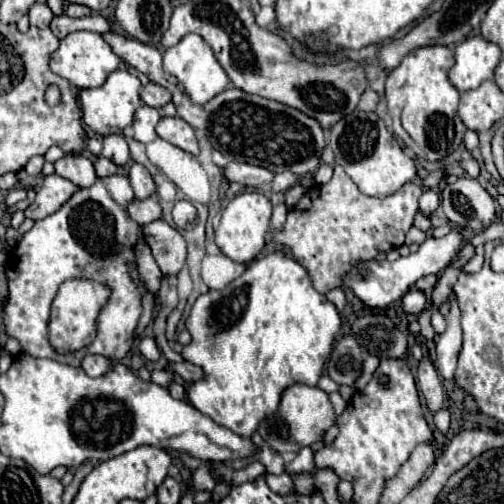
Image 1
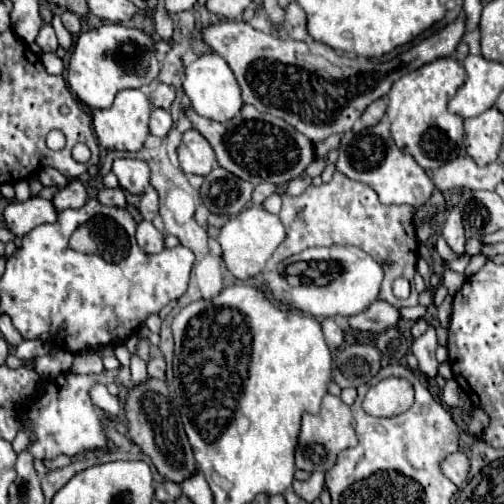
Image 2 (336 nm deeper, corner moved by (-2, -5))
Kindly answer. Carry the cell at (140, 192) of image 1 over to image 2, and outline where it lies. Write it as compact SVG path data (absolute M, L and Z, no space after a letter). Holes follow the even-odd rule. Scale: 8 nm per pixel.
M147 187L147 191L143 193L141 197L141 203L139 203L139 213L143 219L147 221L153 221L153 217L157 215L159 211L159 199L157 199L157 191L153 187Z

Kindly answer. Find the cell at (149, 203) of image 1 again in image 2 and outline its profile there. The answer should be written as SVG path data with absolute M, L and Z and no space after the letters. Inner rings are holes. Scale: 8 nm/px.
M139 221L137 225L137 243L145 253L161 253L165 249L163 233L151 221Z

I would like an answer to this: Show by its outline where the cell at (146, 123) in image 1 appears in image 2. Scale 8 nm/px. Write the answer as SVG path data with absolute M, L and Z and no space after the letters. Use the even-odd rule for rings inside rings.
M153 109L153 113L151 113L151 121L149 121L151 135L165 139L171 127L173 127L173 119L171 119L171 115L169 115L165 109Z

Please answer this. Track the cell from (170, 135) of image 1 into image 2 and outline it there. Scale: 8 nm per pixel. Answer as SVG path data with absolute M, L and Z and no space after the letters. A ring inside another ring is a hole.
M189 129L189 131L183 133L177 155L179 155L181 169L185 173L207 175L213 169L213 163L215 163L215 153L213 153L211 145L195 129Z

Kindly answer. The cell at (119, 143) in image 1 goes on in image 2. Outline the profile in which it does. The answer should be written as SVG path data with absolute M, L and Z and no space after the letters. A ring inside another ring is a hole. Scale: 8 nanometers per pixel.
M123 157L113 161L113 173L119 179L119 185L129 193L143 193L149 187L149 167L141 159Z

